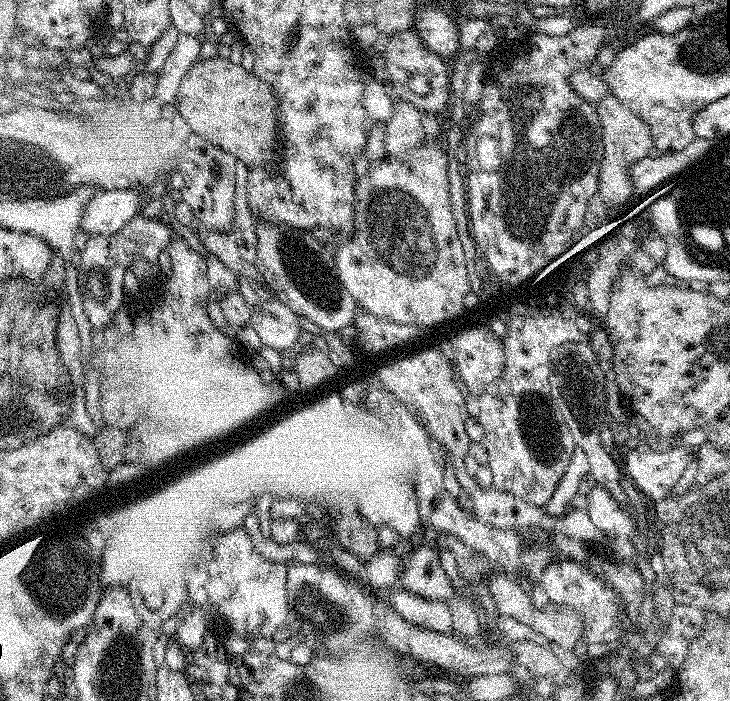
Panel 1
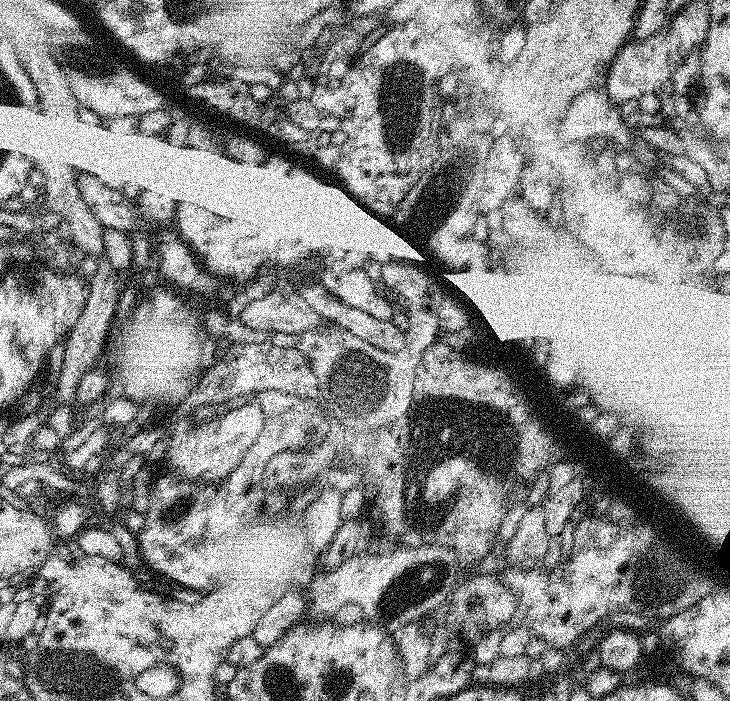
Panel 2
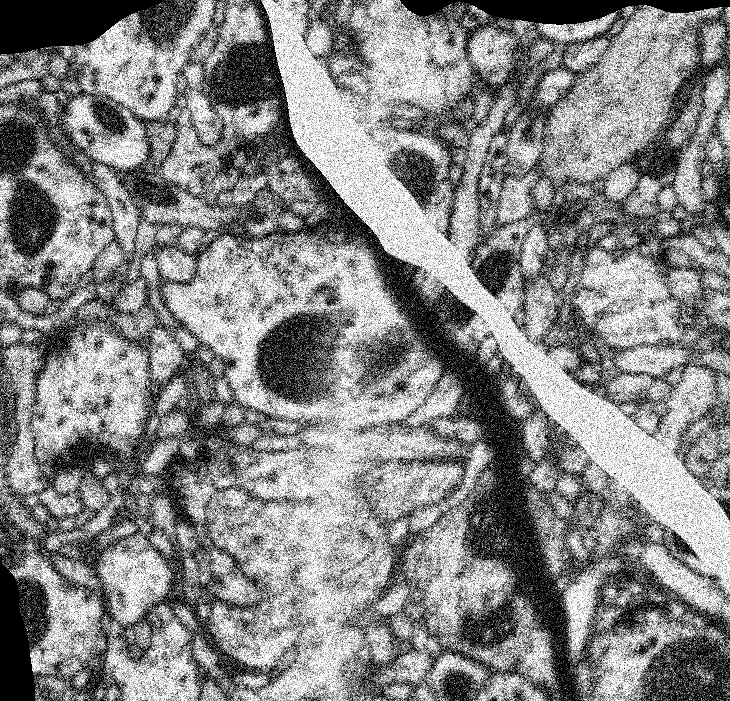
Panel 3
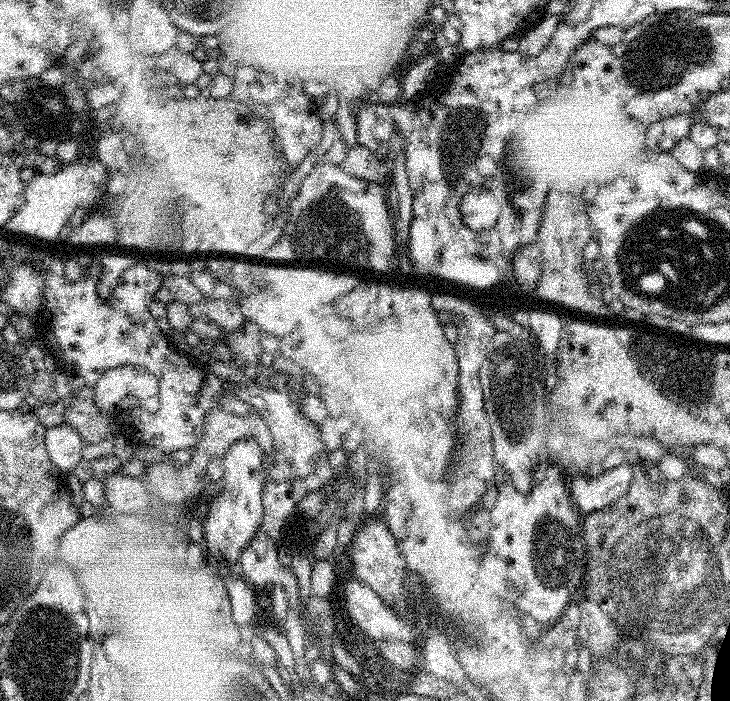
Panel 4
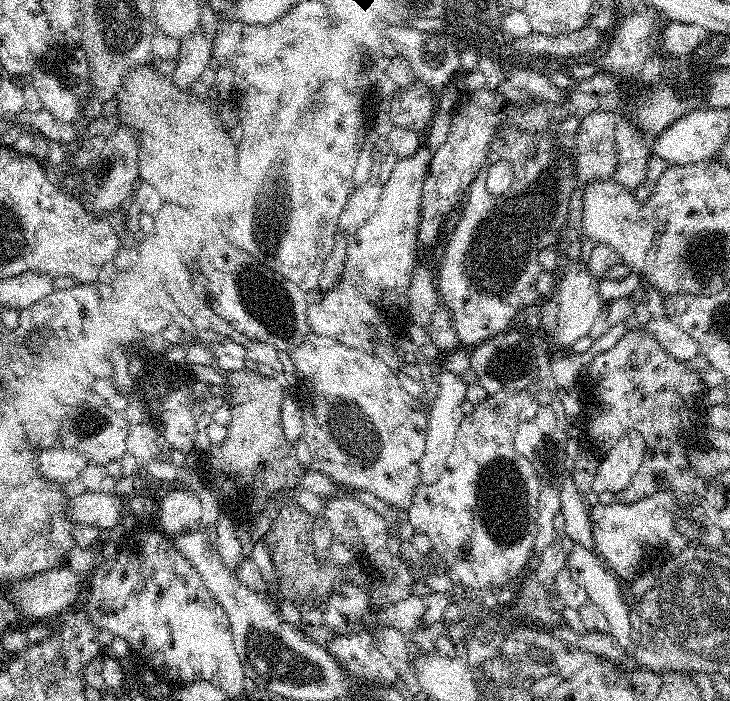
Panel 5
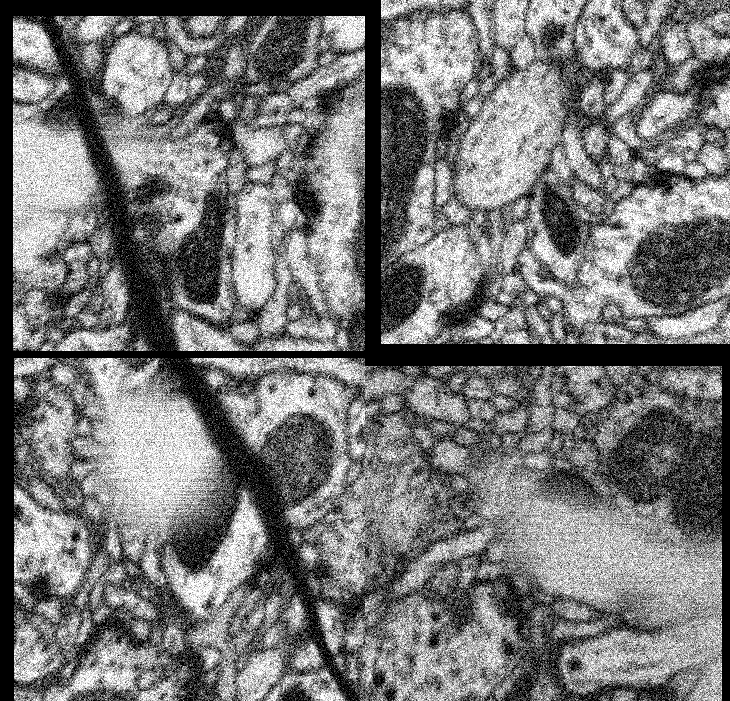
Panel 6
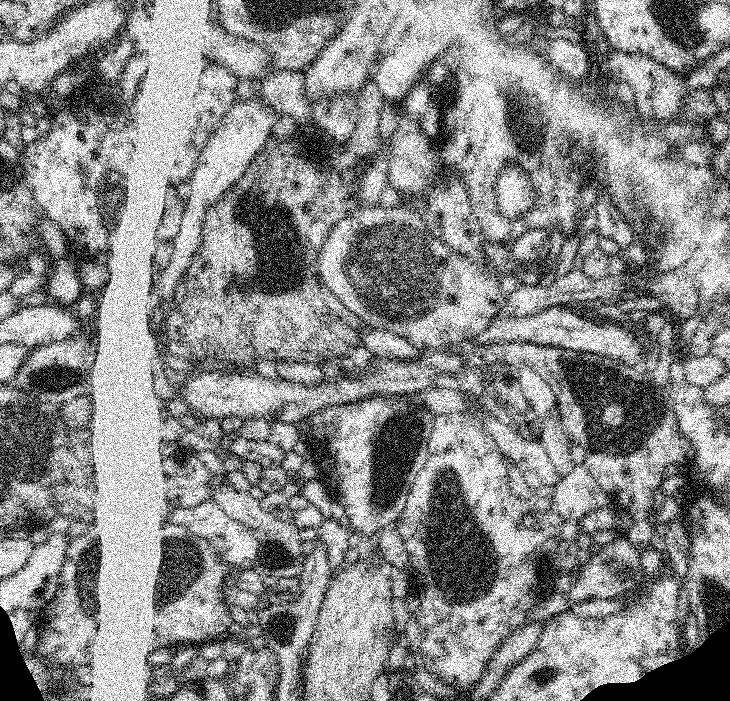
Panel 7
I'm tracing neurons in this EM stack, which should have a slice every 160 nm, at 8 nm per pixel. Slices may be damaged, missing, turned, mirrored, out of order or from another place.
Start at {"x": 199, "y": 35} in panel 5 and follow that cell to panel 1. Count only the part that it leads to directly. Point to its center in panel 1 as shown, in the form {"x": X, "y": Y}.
{"x": 185, "y": 54}

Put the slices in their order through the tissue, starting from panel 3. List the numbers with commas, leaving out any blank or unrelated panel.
3, 2, 7, 6, 5, 1, 4

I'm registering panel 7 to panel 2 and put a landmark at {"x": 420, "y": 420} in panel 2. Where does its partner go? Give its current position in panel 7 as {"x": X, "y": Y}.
{"x": 299, "y": 259}

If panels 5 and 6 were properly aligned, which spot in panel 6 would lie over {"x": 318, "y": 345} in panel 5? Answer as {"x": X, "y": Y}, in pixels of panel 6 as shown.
{"x": 323, "y": 366}

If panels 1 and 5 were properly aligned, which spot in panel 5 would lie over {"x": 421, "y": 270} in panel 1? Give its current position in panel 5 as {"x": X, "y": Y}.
{"x": 375, "y": 314}

